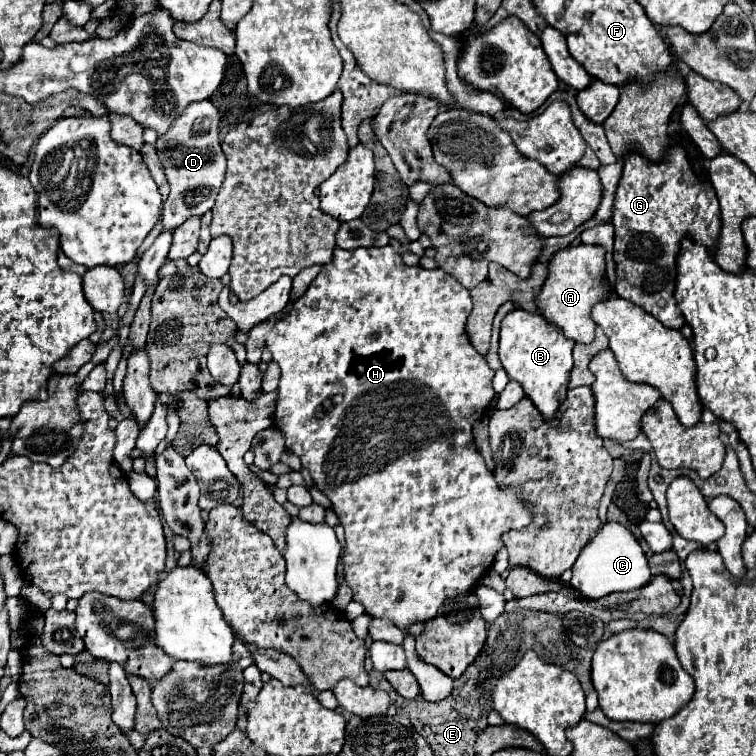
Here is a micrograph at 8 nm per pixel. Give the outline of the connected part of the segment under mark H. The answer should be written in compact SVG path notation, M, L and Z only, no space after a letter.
M336 247L334 259L324 265L318 277L310 283L306 293L294 303L288 317L280 319L266 337L266 345L272 351L272 361L282 369L280 377L280 397L276 405L274 423L286 439L286 449L296 453L302 465L310 471L316 487L332 501L344 531L346 531L346 549L344 549L344 579L346 585L354 591L354 601L366 607L366 613L378 619L390 619L398 629L406 631L412 623L424 623L432 619L438 607L446 597L456 597L474 589L480 577L490 569L494 555L504 547L502 533L526 527L532 521L532 509L522 497L522 491L508 489L504 491L502 483L486 469L482 455L476 451L472 439L472 423L478 421L486 407L492 403L496 391L492 389L494 371L488 367L486 359L472 347L466 335L466 319L472 311L470 291L464 289L450 273L442 269L424 269L408 267L400 255L390 247L360 247L346 251Z

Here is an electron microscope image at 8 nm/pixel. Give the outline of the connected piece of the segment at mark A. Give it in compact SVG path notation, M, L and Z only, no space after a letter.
M570 245L562 251L558 251L552 261L550 261L550 273L548 279L538 295L538 311L554 325L558 325L564 335L576 343L592 343L594 341L594 329L596 323L592 321L592 307L596 303L602 303L604 299L608 299L612 295L610 287L604 287L604 279L606 279L606 249L598 247L598 245Z

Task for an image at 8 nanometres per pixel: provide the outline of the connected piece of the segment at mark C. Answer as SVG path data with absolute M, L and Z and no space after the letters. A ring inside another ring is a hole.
M606 523L596 537L582 549L580 557L576 559L572 567L572 581L570 585L584 593L588 599L600 599L610 593L628 593L628 591L638 591L642 589L648 581L652 579L646 555L636 541L636 537L622 527L620 523ZM600 539L602 543L602 565L600 565Z

